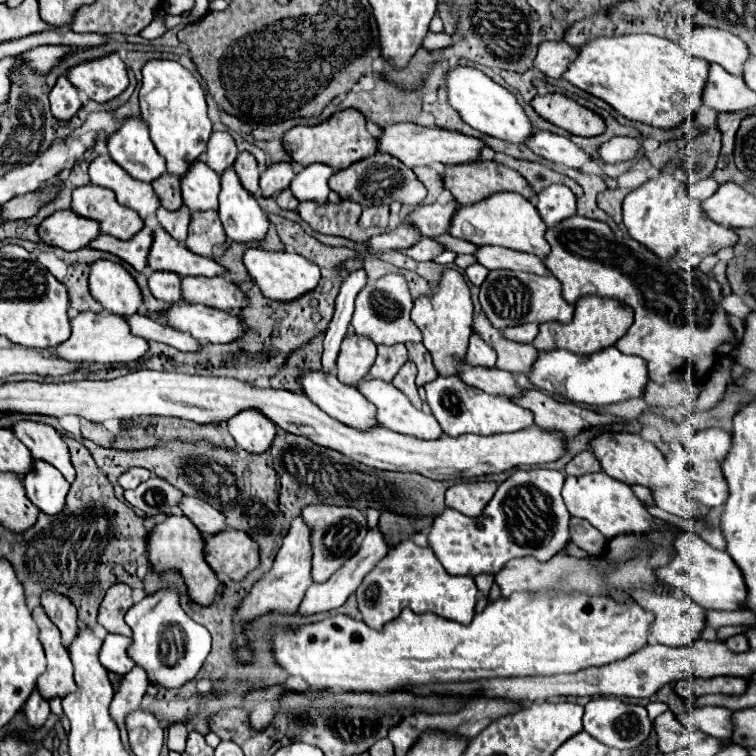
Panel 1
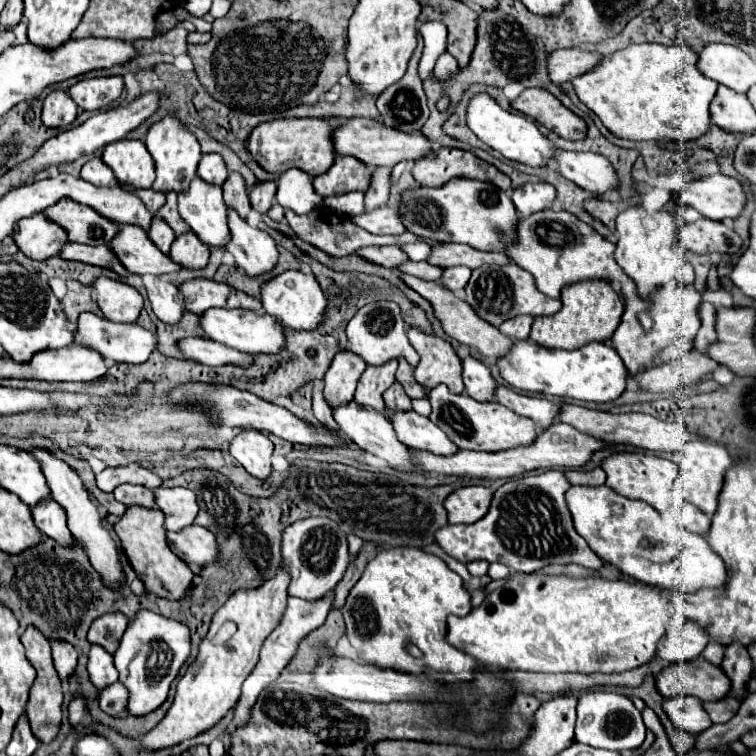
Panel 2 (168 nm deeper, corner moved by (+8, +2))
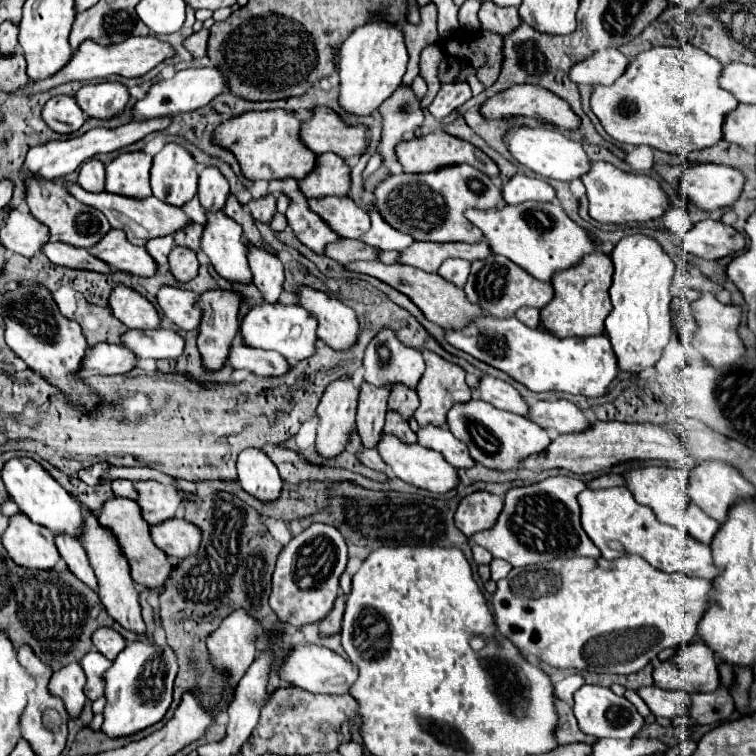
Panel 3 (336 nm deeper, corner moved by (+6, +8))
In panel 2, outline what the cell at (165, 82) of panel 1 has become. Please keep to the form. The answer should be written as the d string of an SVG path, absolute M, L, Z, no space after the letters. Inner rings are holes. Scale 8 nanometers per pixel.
M166 116L162 122L154 124L146 134L146 148L154 158L156 164L156 180L152 184L152 190L156 192L186 192L188 184L196 178L196 168L200 162L200 144L194 138L194 134L174 116Z

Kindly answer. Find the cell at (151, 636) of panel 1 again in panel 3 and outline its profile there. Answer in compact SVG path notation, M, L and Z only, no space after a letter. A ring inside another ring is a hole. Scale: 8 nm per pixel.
M132 640L118 654L114 664L104 674L106 678L106 698L104 724L102 730L108 736L128 736L138 730L144 730L166 714L172 704L172 686L178 674L178 658L172 646L162 648L150 640Z

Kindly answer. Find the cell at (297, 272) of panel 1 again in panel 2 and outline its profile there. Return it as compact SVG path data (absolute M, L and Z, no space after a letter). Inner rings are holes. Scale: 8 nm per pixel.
M288 270L262 286L262 304L264 310L276 316L284 326L292 330L316 330L324 320L324 310L328 300L316 282L314 274L302 274L296 270Z

